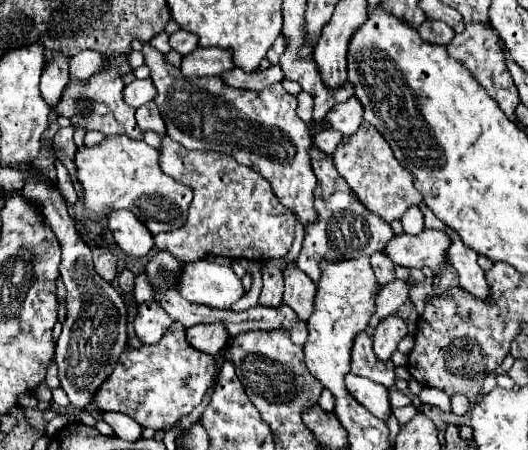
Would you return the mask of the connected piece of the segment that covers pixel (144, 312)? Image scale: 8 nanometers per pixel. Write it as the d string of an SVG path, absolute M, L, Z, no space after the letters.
M147 301L139 305L133 325L135 325L135 333L141 339L141 343L153 345L173 325L173 319L165 313L165 309L157 305L157 301Z

